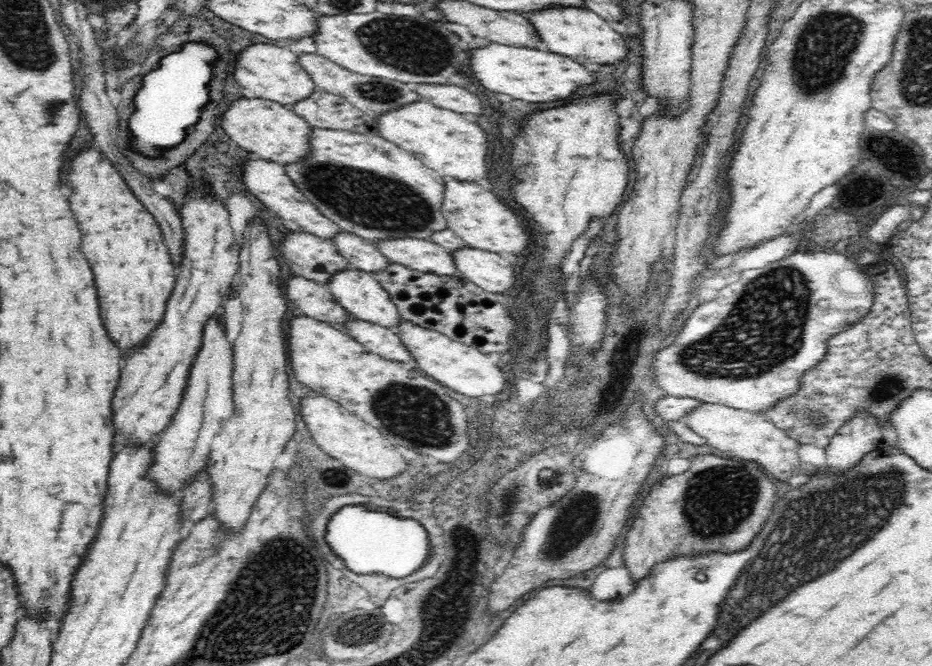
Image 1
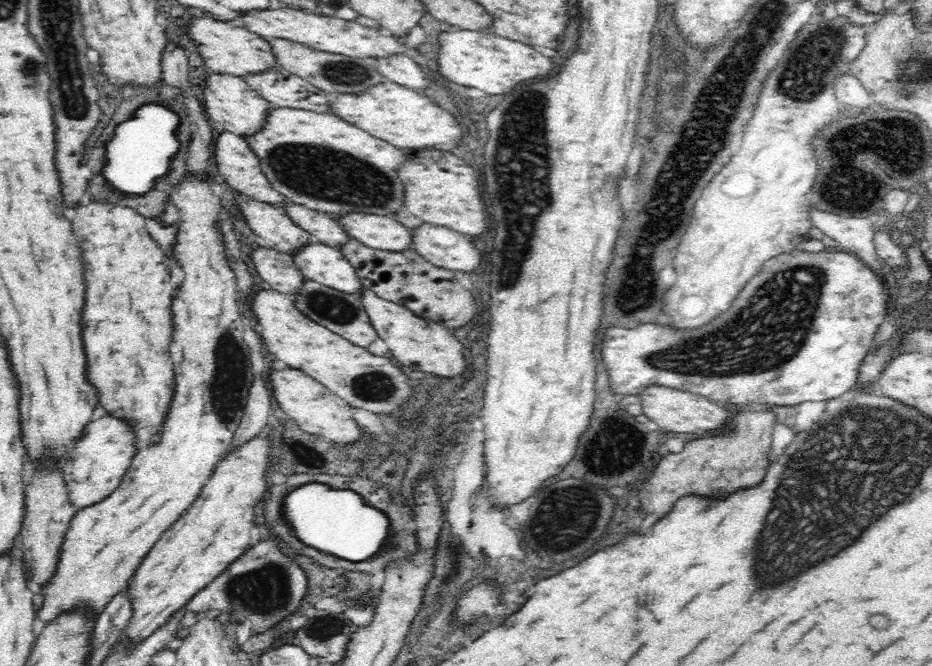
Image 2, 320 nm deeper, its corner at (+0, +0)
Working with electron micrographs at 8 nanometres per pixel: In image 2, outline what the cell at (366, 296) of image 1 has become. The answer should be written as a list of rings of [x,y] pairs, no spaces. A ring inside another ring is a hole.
[[[312,242],[300,250],[294,260],[308,281],[318,281],[348,295],[362,295],[366,290],[354,266],[339,248]]]

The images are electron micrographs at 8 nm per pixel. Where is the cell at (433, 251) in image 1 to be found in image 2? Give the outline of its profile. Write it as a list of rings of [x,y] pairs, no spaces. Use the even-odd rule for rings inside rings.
[[[350,212],[346,216],[336,216],[335,220],[340,222],[352,239],[364,246],[392,252],[413,250],[412,229],[405,227],[393,217]]]

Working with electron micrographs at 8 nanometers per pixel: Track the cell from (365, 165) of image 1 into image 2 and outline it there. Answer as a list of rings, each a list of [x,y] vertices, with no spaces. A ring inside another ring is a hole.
[[[273,108],[264,130],[246,140],[260,157],[264,174],[287,202],[333,218],[350,212],[394,217],[405,210],[406,185],[398,172],[406,163],[406,154],[336,114]]]

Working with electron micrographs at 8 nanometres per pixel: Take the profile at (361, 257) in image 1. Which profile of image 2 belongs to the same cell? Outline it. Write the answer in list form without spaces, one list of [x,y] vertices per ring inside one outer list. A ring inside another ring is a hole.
[[[286,202],[284,206],[288,215],[300,228],[308,231],[314,244],[336,247],[344,246],[351,239],[338,220],[331,215],[316,212],[294,202]]]

